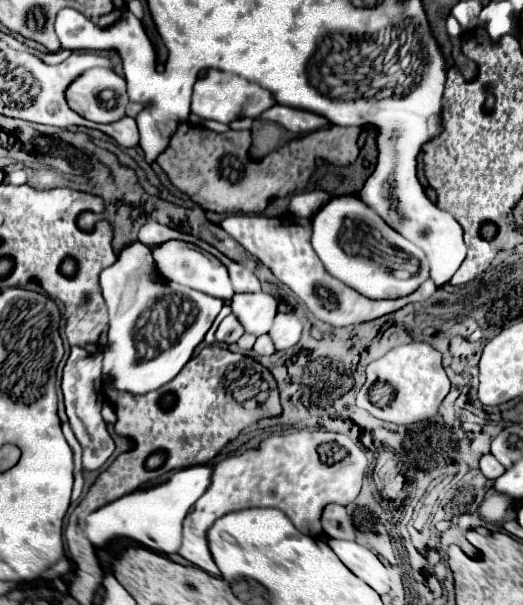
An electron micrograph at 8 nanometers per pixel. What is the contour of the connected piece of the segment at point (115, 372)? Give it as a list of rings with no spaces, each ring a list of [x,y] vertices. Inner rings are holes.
[[[133,242],[131,246],[121,250],[117,262],[101,270],[99,286],[109,312],[109,334],[107,334],[109,342],[107,348],[103,350],[103,380],[109,380],[115,390],[125,390],[129,394],[147,394],[151,390],[161,388],[171,378],[175,378],[179,370],[191,360],[195,346],[203,340],[205,332],[211,328],[215,316],[223,308],[223,300],[219,298],[195,292],[177,282],[161,280],[161,274],[155,268],[151,248],[139,242]]]

